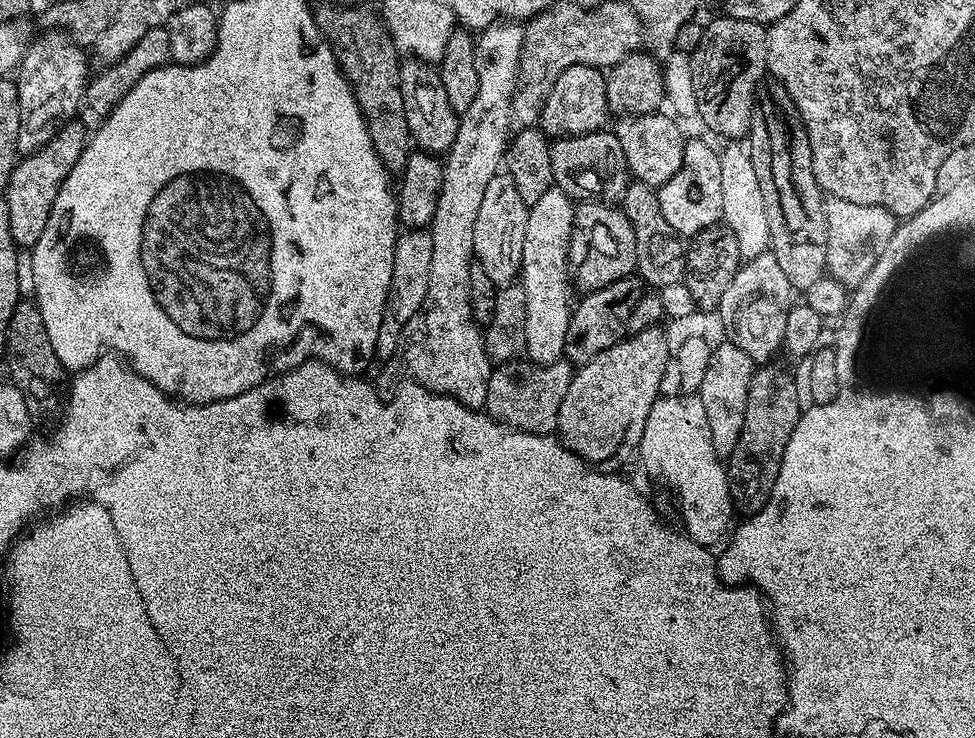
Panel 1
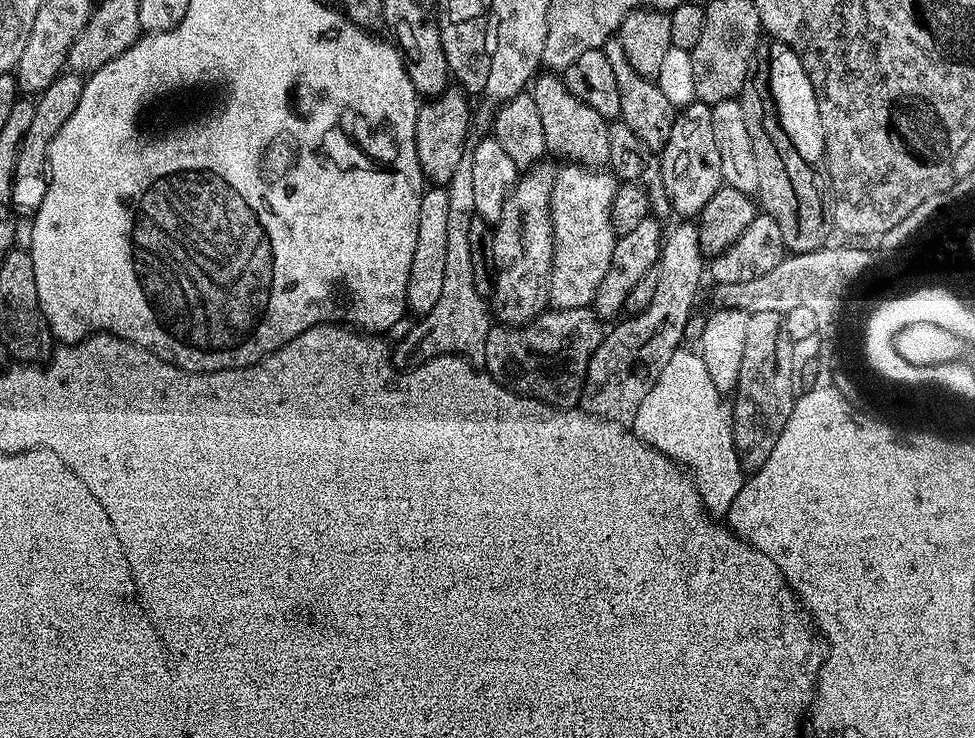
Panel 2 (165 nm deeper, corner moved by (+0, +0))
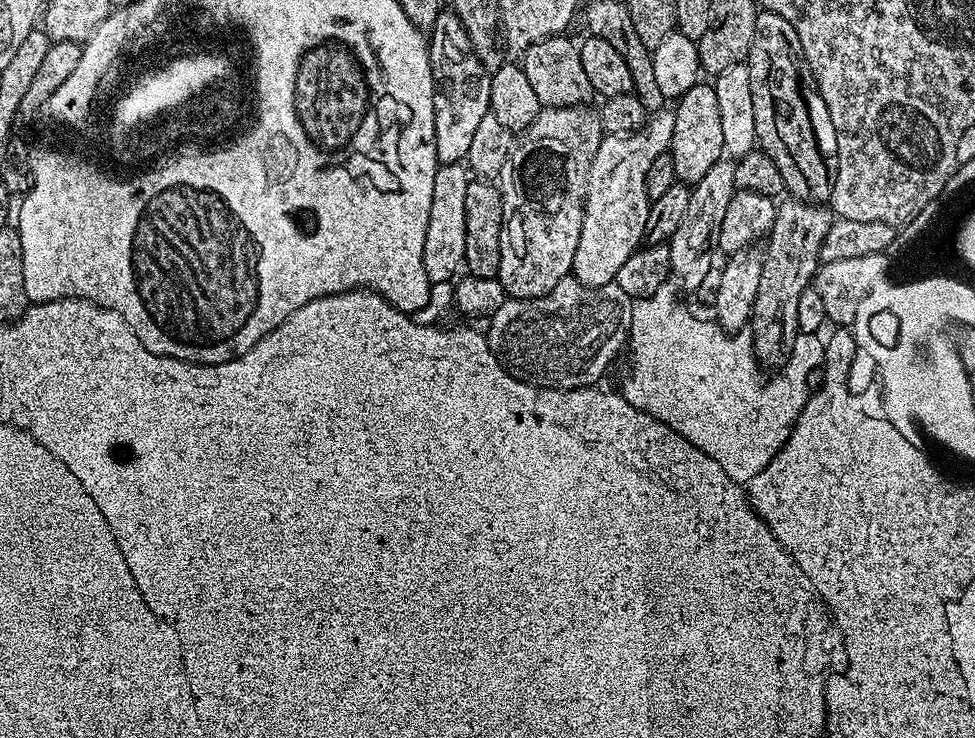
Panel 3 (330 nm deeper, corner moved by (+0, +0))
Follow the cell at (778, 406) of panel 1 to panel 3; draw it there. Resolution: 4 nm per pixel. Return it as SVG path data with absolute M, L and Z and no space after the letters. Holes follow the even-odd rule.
M791 198L779 201L774 226L766 237L768 249L762 252L762 275L758 277L758 294L754 298L750 321L754 354L765 369L775 364L776 367L783 365L792 352L800 332L798 297L813 283L820 260L820 243L830 230L833 219L831 207L824 204L807 204Z

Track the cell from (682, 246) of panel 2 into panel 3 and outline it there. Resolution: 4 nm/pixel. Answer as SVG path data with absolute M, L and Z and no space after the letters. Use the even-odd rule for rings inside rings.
M722 158L697 184L691 185L690 206L686 206L686 214L674 230L671 240L667 241L670 250L670 266L672 276L684 279L688 288L696 288L708 276L712 268L712 255L717 255L722 230L722 218L726 215L726 206L730 206L730 198L738 190L734 182L735 163L731 159Z

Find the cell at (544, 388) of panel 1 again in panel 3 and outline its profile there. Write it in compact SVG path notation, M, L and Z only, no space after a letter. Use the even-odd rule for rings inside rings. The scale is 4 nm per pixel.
M569 274L538 298L505 298L488 320L488 345L516 380L567 392L588 390L599 385L620 347L629 343L633 303L614 282L591 288Z

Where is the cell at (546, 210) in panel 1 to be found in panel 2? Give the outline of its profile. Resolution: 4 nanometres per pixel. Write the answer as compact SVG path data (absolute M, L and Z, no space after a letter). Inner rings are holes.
M571 162L565 165L565 168L557 171L552 191L552 269L548 279L548 302L553 309L586 308L596 297L598 286L602 286L606 270L610 270L610 258L614 254L618 235L612 224L612 203L616 197L618 180L608 170L585 168Z

